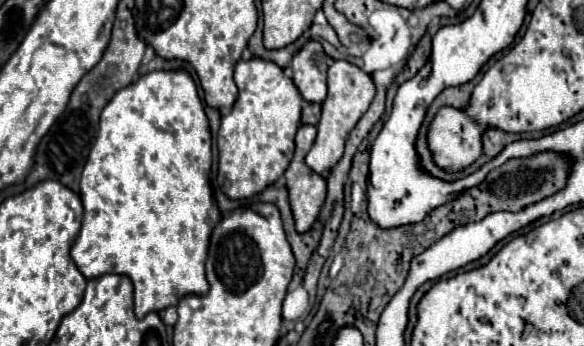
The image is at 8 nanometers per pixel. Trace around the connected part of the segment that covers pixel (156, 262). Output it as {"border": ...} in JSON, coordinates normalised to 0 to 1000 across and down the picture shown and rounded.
{"border":[[[313,197],[307,202],[262,202],[248,220],[238,220],[231,237],[221,249],[207,254],[187,301],[173,324],[173,358],[170,382],[163,399],[163,416],[152,439],[149,474],[142,486],[142,509],[137,520],[137,572],[142,578],[142,647],[135,665],[135,682],[128,688],[122,711],[122,746],[139,780],[146,803],[166,803],[187,786],[197,792],[214,792],[224,803],[228,832],[231,832],[231,908],[235,919],[245,919],[252,902],[272,902],[286,884],[300,884],[317,850],[351,850],[358,838],[358,815],[351,803],[351,746],[354,746],[354,717],[358,717],[358,682],[361,665],[377,639],[378,618],[370,636],[361,636],[361,607],[368,601],[361,538],[358,538],[358,509],[354,497],[361,491],[361,382],[358,382],[358,347],[351,335],[348,301],[337,272],[337,249],[327,225],[327,214]]]}

